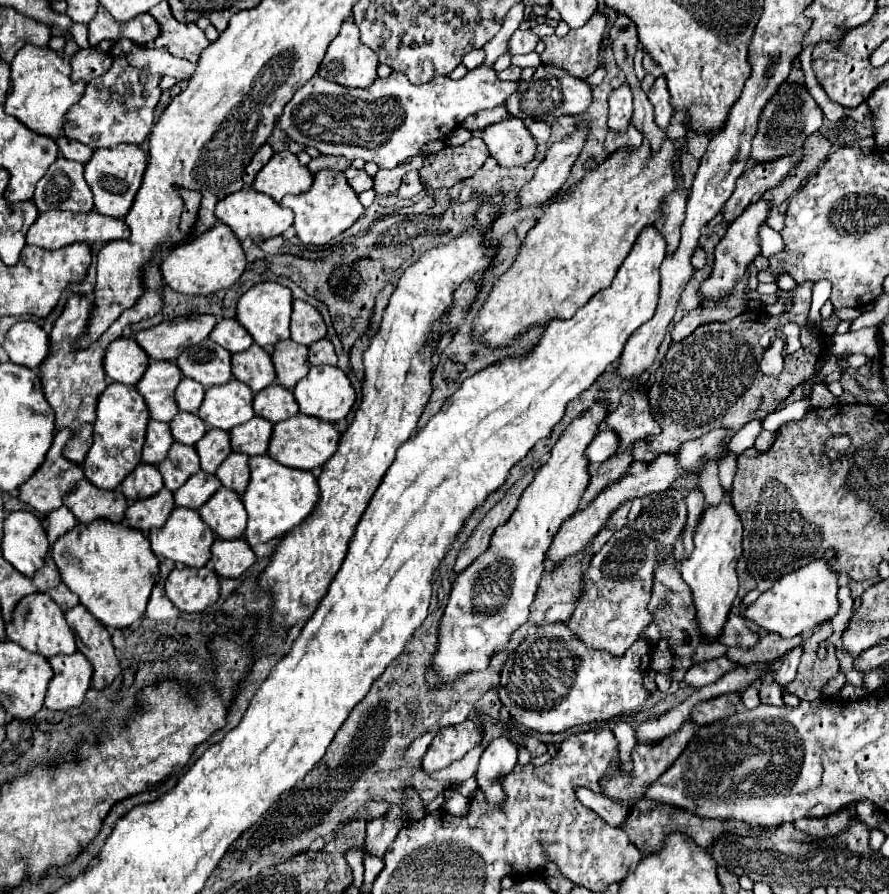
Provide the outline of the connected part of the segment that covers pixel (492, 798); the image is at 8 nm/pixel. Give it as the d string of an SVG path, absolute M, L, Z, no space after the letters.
M499 737L493 739L481 755L477 769L477 787L483 791L485 801L493 807L505 805L505 791L501 787L501 777L513 771L517 765L517 747L513 741Z

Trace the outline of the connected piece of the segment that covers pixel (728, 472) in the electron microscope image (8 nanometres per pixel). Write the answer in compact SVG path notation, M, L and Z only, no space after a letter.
M727 453L723 459L719 459L719 479L723 489L727 491L727 499L731 499L729 491L731 491L731 483L735 477L735 469L737 469L737 455L735 453Z

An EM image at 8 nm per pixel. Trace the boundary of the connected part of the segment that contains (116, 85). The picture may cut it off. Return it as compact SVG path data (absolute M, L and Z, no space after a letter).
M125 57L115 59L113 67L105 75L93 79L81 101L65 115L63 133L93 149L115 147L119 143L143 143L143 139L151 133L153 111L161 97L159 79L161 77L151 75L145 69L131 67Z

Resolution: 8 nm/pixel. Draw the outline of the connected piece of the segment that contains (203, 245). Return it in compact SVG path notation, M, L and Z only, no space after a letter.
M217 221L215 227L211 227L209 231L201 233L189 243L171 249L163 257L161 273L165 283L175 291L181 291L185 295L209 295L219 289L231 287L245 271L245 265L247 261L241 249L241 241L233 235L233 231L227 225Z

